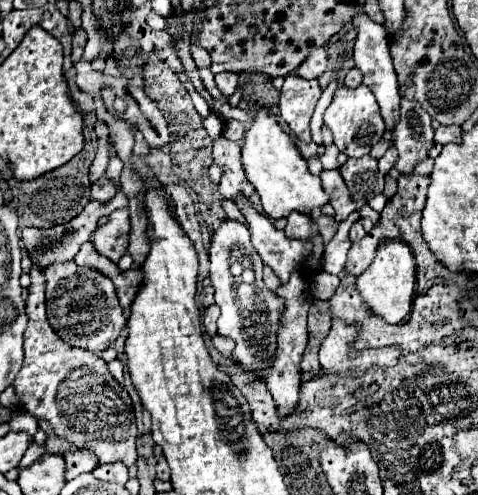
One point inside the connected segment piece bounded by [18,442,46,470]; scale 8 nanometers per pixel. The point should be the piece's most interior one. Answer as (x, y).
(34, 451)

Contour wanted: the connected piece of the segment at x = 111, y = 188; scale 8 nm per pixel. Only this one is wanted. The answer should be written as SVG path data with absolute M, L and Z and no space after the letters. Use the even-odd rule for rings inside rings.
M102 176L94 186L92 186L92 200L98 200L98 202L108 202L112 200L116 194L116 186L106 178Z

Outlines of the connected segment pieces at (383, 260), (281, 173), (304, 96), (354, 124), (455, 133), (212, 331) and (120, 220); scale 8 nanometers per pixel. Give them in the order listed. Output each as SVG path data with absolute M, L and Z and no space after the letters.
M386 242L378 248L376 258L366 268L366 272L356 278L356 292L362 296L372 316L388 324L398 324L406 318L406 314L412 308L414 284L416 284L416 264L410 246L404 242Z
M254 106L254 120L246 122L244 146L242 146L242 168L248 182L256 188L262 200L264 214L268 218L288 216L292 210L312 214L312 210L324 206L328 196L322 190L320 178L308 172L306 160L300 156L292 136L278 122L278 116L268 106Z
M286 76L284 86L280 92L280 116L288 124L288 128L296 134L302 142L312 142L310 138L310 116L314 112L314 106L322 94L322 88L318 86L318 80L304 80L300 76Z
M360 84L358 88L352 88L352 90L346 86L340 86L336 90L330 106L324 112L324 124L330 128L338 150L344 152L346 156L356 156L356 158L366 156L370 152L370 148L382 138L382 132L384 132L384 120L380 116L376 98L374 98L372 90L364 84Z
M438 126L434 130L434 142L448 144L448 142L460 142L460 126Z
M216 304L208 306L206 312L204 312L204 330L208 336L216 336L216 320L218 320L218 314L220 314L220 308L216 308Z
M120 208L108 216L108 222L94 232L94 248L98 254L118 262L122 254L128 250L128 234L130 234L130 220L128 208Z

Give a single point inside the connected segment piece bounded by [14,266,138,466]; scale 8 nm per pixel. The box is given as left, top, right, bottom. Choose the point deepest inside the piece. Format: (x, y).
(72, 389)

